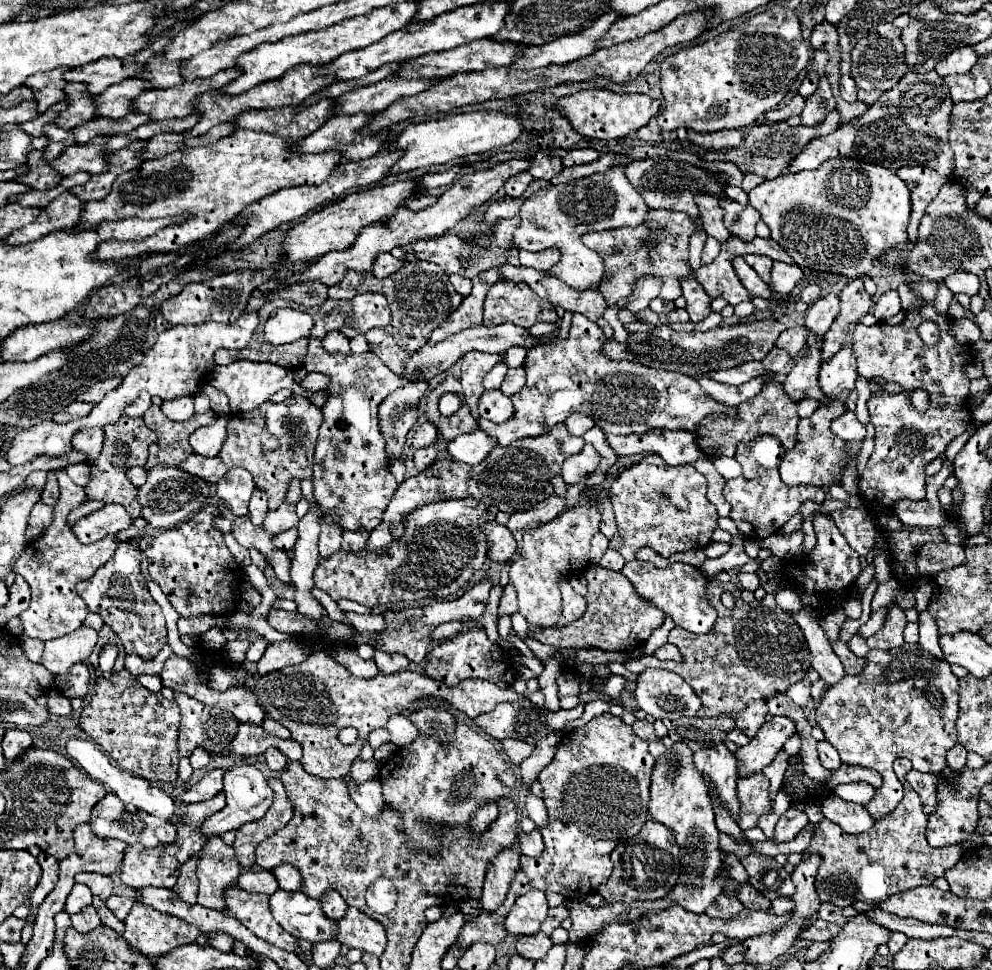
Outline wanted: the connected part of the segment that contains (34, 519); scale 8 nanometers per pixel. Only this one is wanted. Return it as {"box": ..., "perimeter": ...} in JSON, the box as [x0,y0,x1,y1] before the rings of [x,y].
{"box":[26,502,54,540],"perimeter":[[[38,502],[32,512],[30,512],[30,520],[28,520],[28,528],[26,528],[26,536],[28,540],[34,540],[38,538],[42,532],[46,532],[46,528],[50,526],[52,522],[52,516],[54,516],[54,508],[52,506],[46,506],[42,502]]]}

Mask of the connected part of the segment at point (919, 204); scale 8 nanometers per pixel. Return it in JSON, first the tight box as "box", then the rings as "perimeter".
{"box":[896,168,946,244],"perimeter":[[[902,168],[902,170],[896,170],[896,174],[906,182],[910,190],[912,212],[910,212],[910,224],[908,224],[908,242],[914,244],[918,236],[922,212],[926,210],[928,202],[936,198],[938,190],[946,180],[938,176],[938,172],[932,168]]]}

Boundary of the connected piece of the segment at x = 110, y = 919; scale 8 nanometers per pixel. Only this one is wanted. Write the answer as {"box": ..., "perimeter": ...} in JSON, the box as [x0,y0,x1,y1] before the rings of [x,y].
{"box":[92,898,124,934],"perimeter":[[[94,898],[92,906],[96,908],[96,912],[98,912],[98,916],[100,916],[100,922],[102,922],[104,926],[112,928],[116,934],[122,934],[122,932],[124,932],[124,922],[120,922],[120,920],[106,908],[106,904],[102,904],[100,898]]]}

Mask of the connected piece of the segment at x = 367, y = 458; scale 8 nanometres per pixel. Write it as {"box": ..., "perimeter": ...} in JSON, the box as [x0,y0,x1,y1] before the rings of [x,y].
{"box":[302,338,404,530],"perimeter":[[[310,338],[308,354],[302,368],[306,372],[320,372],[330,378],[326,388],[328,400],[322,406],[324,420],[314,450],[314,502],[320,512],[338,514],[340,526],[346,530],[374,530],[394,496],[398,482],[388,472],[390,460],[384,452],[384,438],[378,430],[378,404],[404,382],[372,352],[364,354],[330,354],[322,348],[318,338]]]}

